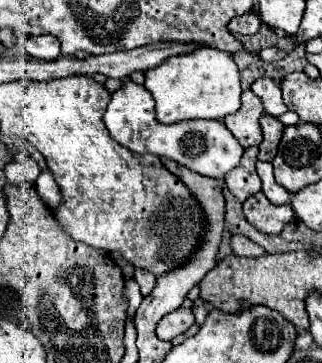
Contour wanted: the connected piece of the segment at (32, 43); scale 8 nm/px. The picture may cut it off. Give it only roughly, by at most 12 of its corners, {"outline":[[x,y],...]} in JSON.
{"outline":[[49,34],[19,42],[33,58],[55,60],[59,42]]}

